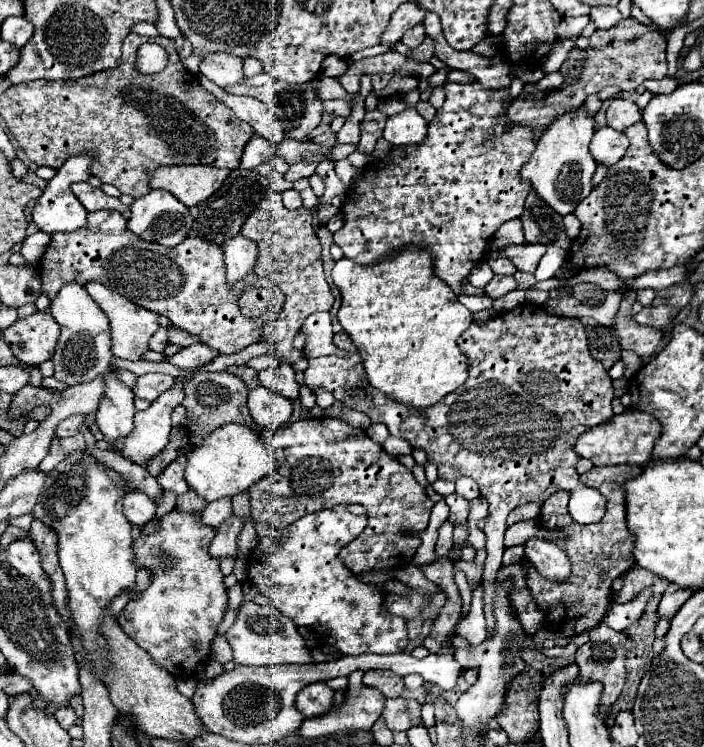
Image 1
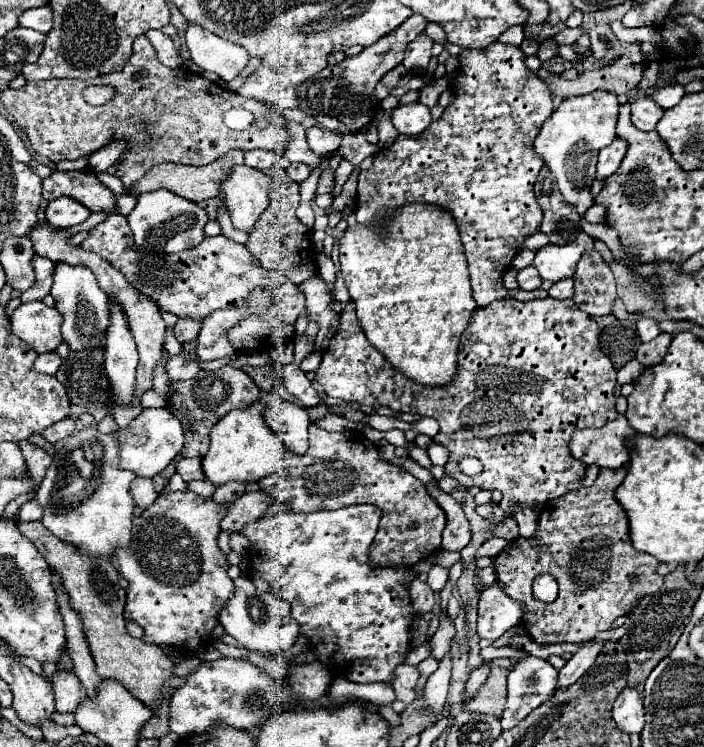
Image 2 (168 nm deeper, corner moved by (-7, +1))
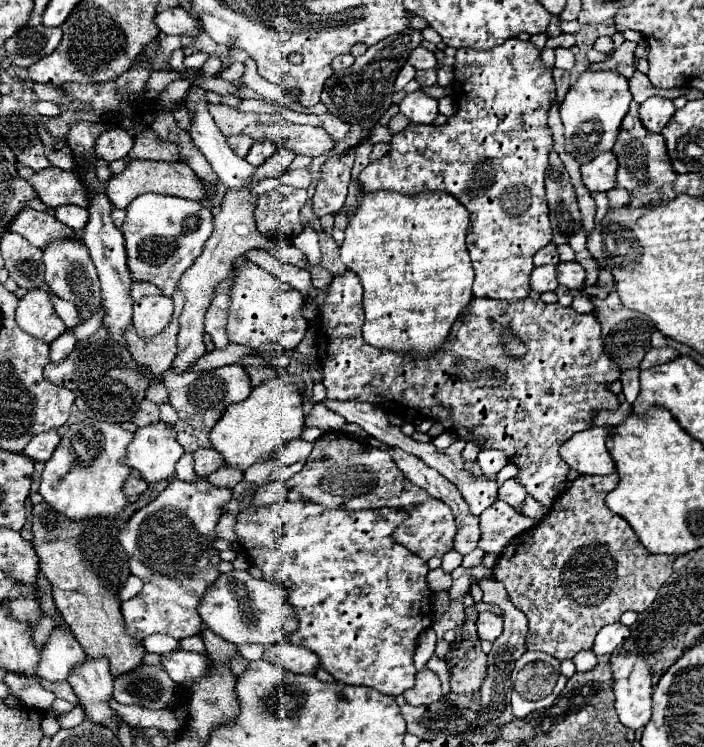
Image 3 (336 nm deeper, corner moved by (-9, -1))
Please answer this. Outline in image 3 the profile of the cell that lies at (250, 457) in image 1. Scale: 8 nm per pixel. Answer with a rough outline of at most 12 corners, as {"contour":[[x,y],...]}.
{"contour":[[282,378],[230,404],[212,428],[244,472],[300,436],[302,398]]}

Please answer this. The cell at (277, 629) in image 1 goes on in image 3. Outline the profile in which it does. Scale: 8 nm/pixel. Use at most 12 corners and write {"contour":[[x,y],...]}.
{"contour":[[220,574],[198,612],[236,646],[290,638],[298,616],[280,584]]}

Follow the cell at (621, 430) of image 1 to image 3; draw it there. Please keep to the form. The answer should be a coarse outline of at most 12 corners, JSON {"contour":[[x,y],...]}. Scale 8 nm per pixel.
{"contour":[[592,426],[566,440],[560,456],[584,476],[612,474],[610,426]]}

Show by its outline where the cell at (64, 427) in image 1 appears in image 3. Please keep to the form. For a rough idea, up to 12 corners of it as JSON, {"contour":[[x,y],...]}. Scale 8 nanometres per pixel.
{"contour":[[48,430],[30,440],[24,454],[30,460],[50,460],[60,434]]}

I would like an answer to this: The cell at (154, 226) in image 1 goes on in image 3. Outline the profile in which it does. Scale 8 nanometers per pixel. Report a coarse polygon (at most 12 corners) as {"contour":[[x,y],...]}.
{"contour":[[142,194],[122,234],[132,280],[178,288],[212,234],[200,202]]}

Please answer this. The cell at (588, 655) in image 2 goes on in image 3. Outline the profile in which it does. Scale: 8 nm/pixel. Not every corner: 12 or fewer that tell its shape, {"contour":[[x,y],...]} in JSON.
{"contour":[[610,624],[596,636],[592,652],[612,654],[626,642],[628,626]]}

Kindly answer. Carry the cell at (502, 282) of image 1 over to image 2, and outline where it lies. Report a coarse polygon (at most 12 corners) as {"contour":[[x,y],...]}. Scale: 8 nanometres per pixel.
{"contour":[[528,266],[518,272],[522,290],[536,290],[542,284],[538,270]]}

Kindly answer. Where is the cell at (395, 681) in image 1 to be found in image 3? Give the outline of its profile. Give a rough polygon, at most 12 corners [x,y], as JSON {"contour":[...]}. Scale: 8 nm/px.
{"contour":[[428,668],[416,672],[416,684],[404,692],[410,706],[440,698],[440,678]]}

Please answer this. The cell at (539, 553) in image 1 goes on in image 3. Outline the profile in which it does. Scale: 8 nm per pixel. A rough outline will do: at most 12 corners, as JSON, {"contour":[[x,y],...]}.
{"contour":[[514,478],[498,488],[498,498],[520,510],[526,494]]}

